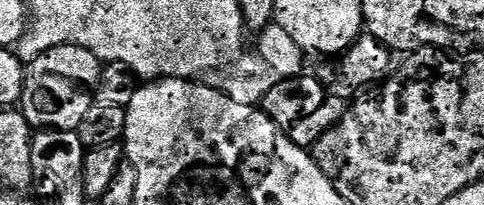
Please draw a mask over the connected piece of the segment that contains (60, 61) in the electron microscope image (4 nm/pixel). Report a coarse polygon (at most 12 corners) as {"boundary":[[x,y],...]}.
{"boundary":[[50,46],[26,66],[18,106],[29,126],[75,130],[102,63]]}

